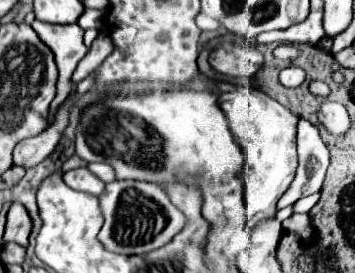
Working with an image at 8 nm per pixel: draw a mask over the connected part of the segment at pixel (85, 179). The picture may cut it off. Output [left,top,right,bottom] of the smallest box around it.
[64,168,106,196]

